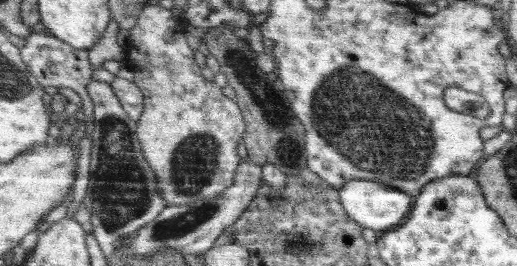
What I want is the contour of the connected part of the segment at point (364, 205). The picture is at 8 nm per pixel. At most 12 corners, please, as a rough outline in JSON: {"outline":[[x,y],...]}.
{"outline":[[370,180],[341,186],[346,214],[383,233],[402,224],[412,195]]}

